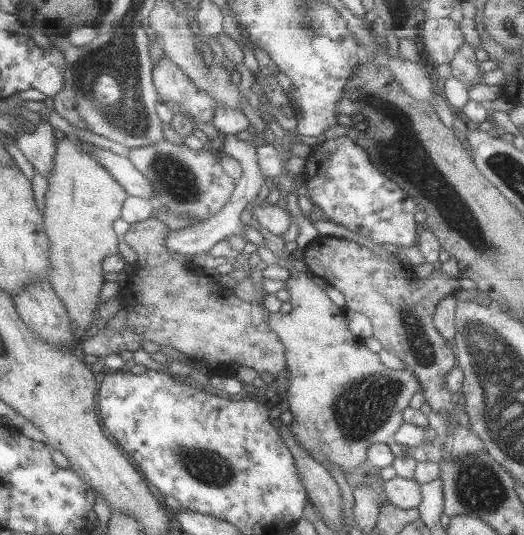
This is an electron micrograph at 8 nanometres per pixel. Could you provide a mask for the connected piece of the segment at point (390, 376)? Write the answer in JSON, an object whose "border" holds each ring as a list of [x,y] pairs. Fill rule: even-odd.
{"border":[[[289,266],[291,278],[287,281],[286,289],[290,293],[290,302],[292,304],[292,310],[290,313],[283,314],[281,312],[273,313],[271,317],[271,326],[275,328],[275,332],[281,336],[284,344],[287,346],[287,356],[289,356],[290,363],[290,377],[288,388],[289,409],[293,416],[293,422],[291,423],[291,431],[293,435],[297,437],[297,443],[303,445],[315,460],[323,463],[324,466],[337,465],[341,472],[345,474],[345,477],[350,476],[350,472],[357,466],[368,461],[367,451],[369,446],[375,443],[387,443],[389,444],[393,440],[393,435],[399,430],[399,426],[403,424],[403,410],[409,406],[412,395],[415,391],[421,390],[420,382],[417,380],[415,374],[409,368],[390,369],[387,365],[384,365],[377,353],[371,351],[365,343],[361,344],[359,336],[353,336],[347,324],[345,324],[345,316],[343,316],[343,308],[339,308],[339,303],[329,298],[329,295],[325,290],[321,289],[315,282],[313,282],[313,275],[310,272],[303,273],[292,270],[293,266]]]}

